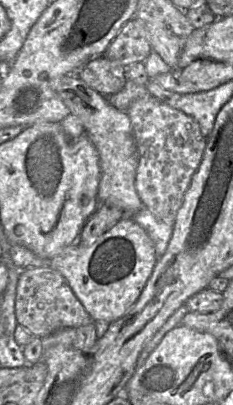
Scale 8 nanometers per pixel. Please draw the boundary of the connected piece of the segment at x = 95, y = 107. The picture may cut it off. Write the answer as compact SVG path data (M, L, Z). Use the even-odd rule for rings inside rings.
M75 74L55 79L51 87L69 108L71 114L82 121L85 135L98 151L101 169L99 202L114 205L123 210L126 215L134 215L144 208L135 187L138 150L129 115L112 106L107 101L107 97L89 87Z

